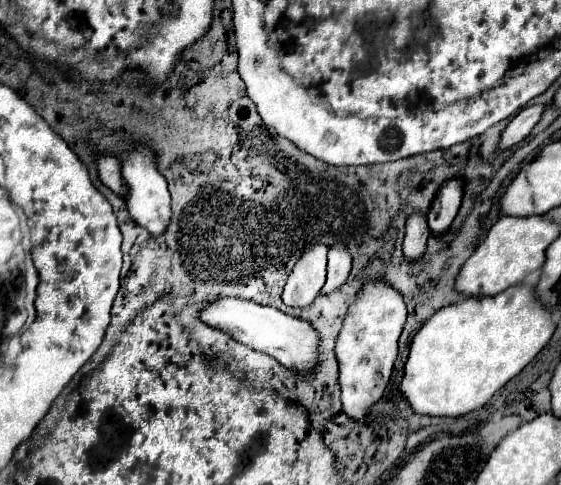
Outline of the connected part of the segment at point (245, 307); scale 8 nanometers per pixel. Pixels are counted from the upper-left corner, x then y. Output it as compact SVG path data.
M216 298L214 302L206 304L200 310L198 318L212 328L228 332L236 342L276 358L282 366L298 374L316 372L316 366L320 362L320 334L306 320L298 320L276 308L260 306L252 300L240 300L240 298L222 298L222 300Z

